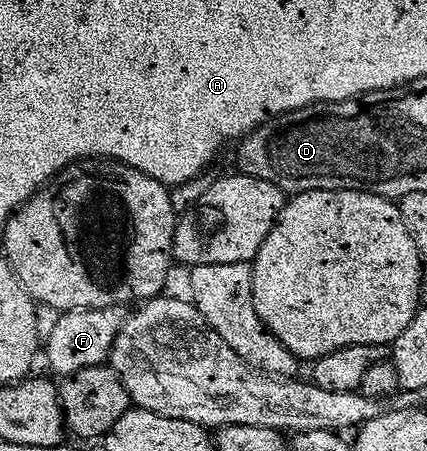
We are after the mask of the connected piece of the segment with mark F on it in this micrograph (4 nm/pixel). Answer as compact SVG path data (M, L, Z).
M119 306L67 310L58 313L55 328L51 328L51 332L43 342L43 358L45 354L50 368L55 373L61 374L60 376L68 376L88 366L102 364L113 350L113 341L121 331L126 317L126 311Z

